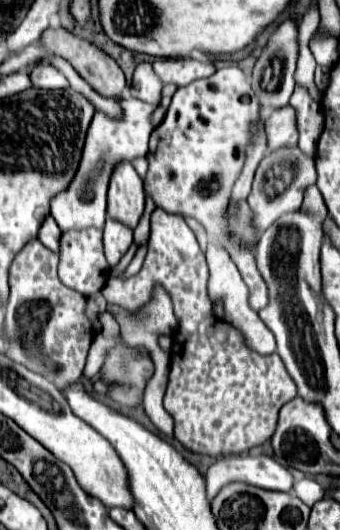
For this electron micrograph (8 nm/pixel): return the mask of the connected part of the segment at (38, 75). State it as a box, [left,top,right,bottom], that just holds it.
[31,64,69,90]

